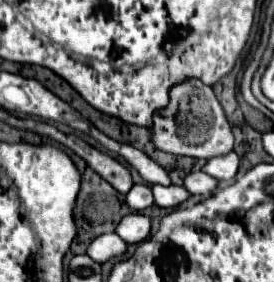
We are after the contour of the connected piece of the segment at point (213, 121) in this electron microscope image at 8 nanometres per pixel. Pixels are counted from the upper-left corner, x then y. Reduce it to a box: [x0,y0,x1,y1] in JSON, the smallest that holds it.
[153,80,233,158]

